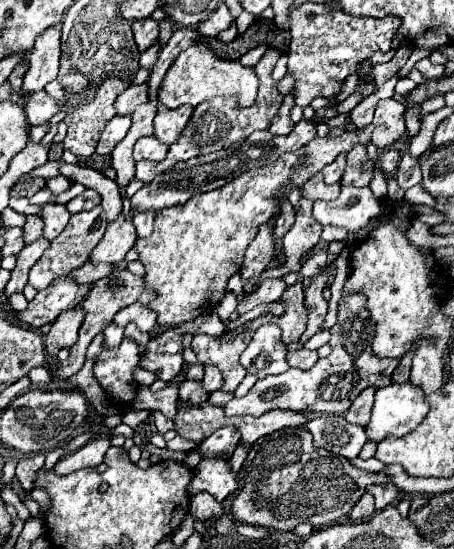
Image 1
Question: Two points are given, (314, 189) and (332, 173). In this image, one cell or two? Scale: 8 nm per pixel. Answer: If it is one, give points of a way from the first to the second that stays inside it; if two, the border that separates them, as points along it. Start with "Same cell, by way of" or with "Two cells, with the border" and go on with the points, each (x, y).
Two cells, with the border (321, 172), (324, 178), (324, 183), (331, 185), (340, 182)

